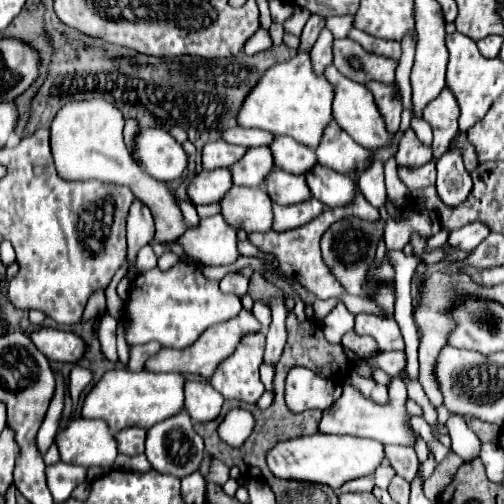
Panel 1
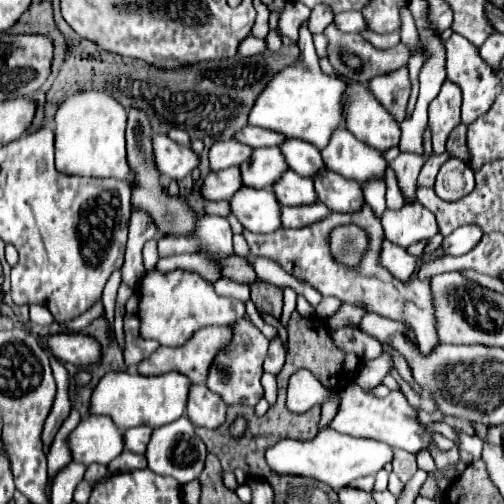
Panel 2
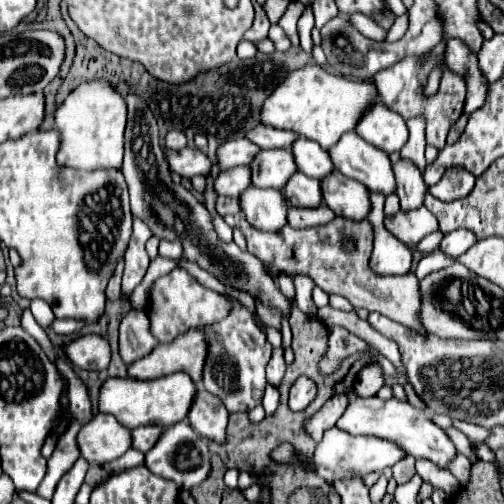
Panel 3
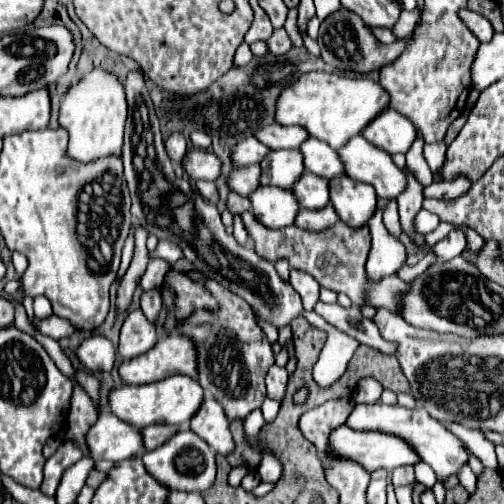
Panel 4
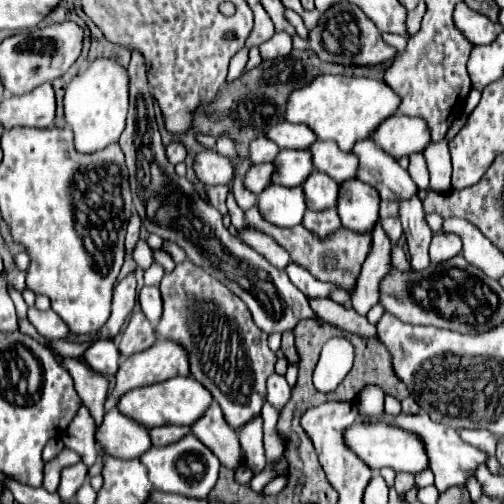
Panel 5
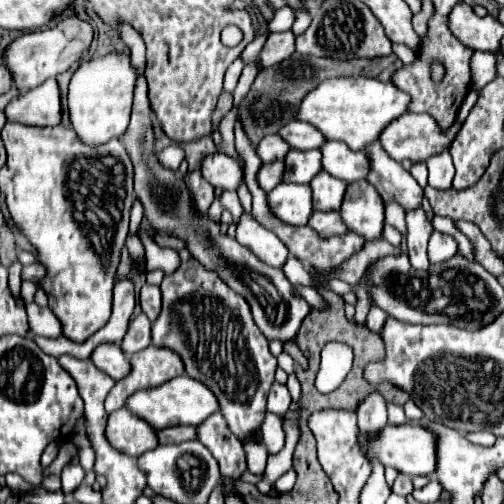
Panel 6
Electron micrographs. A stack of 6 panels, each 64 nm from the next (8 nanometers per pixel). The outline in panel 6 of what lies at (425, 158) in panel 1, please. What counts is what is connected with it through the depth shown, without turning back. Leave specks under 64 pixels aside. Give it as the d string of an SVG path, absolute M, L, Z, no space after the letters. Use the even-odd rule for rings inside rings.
M424 210L406 212L406 224L408 224L406 246L408 246L410 262L416 270L426 270L430 266L428 256L426 256L426 246L428 246L430 234L432 234L432 226L428 224Z

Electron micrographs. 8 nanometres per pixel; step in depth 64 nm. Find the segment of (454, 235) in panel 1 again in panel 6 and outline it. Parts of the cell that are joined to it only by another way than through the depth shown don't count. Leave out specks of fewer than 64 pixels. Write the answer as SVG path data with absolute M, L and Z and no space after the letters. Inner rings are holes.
M432 232L432 238L428 240L428 258L430 264L442 262L442 260L450 260L454 254L458 252L456 240L448 234L440 234L440 232Z

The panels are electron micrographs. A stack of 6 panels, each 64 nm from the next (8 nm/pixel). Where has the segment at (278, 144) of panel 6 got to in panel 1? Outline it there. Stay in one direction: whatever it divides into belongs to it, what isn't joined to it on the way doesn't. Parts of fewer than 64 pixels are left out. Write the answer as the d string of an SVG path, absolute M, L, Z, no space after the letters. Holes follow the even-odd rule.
M224 140L218 142L210 142L204 146L202 150L202 164L206 170L216 170L216 168L228 168L232 164L236 164L236 160L240 160L244 156L248 148L240 148L240 146L232 146Z

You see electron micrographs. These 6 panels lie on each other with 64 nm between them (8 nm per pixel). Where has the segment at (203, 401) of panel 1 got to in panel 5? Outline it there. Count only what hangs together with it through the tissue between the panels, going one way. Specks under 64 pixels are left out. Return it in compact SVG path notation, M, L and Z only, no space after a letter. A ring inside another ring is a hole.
M212 402L208 412L196 424L192 424L192 434L214 452L222 466L236 470L242 464L244 458L238 434L224 420L220 406L216 402Z

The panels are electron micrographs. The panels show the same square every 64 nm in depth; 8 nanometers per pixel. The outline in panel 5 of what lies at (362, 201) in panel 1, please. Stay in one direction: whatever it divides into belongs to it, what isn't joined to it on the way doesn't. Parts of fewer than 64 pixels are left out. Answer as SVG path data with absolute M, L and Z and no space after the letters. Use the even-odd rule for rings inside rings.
M256 206L246 212L246 222L252 224L254 228L262 230L262 232L268 232L272 238L276 238L276 242L290 252L292 262L296 262L296 264L304 266L306 270L310 270L312 276L316 276L318 280L336 282L344 290L354 288L356 278L358 278L360 268L362 268L362 260L368 256L368 248L370 248L370 242L372 242L370 234L358 234L358 232L352 232L348 228L340 228L332 236L326 236L326 238L318 238L314 232L306 230L304 226L280 228L280 226L268 224L268 220L264 220L260 216L260 210Z

